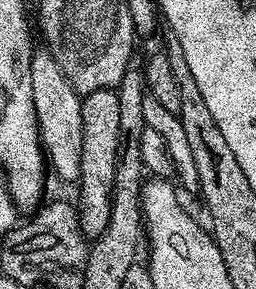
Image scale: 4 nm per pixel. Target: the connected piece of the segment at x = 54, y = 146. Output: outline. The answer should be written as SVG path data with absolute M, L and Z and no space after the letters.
M37 49L31 61L31 93L37 114L37 128L41 134L41 145L50 168L57 170L61 179L80 180L81 150L83 149L82 96L71 85L63 69L48 49Z

